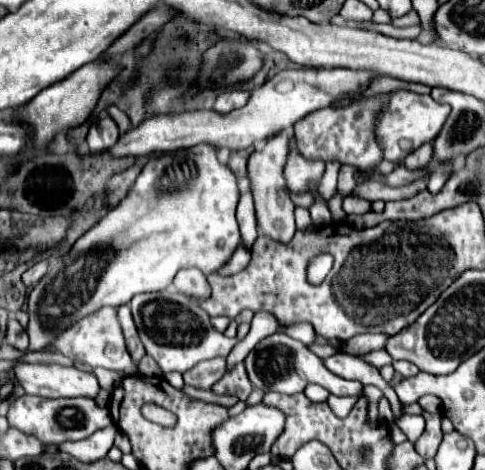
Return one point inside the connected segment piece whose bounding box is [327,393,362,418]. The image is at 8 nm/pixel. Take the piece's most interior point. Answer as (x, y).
(341, 406)

